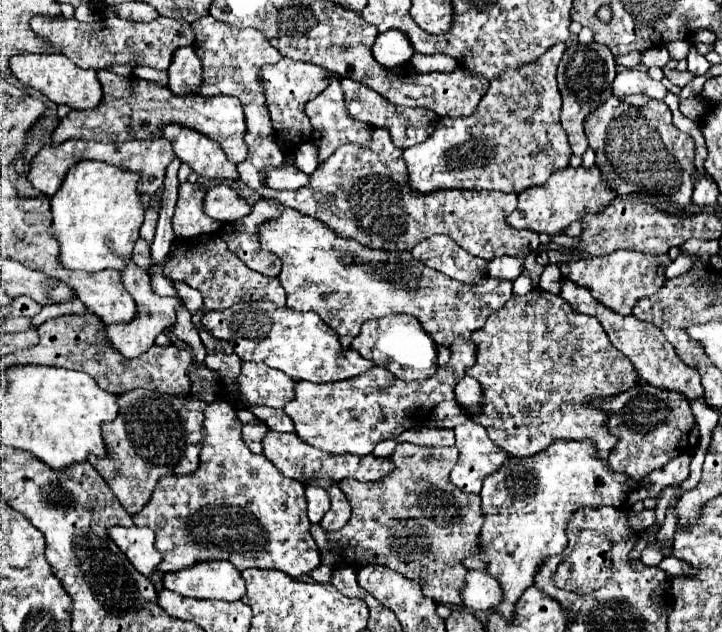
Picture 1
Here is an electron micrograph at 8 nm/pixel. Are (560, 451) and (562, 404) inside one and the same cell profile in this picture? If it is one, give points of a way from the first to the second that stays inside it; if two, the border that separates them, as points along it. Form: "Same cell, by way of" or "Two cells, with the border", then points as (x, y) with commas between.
Two cells, with the border (533, 456), (544, 450), (544, 447), (555, 444), (555, 442), (563, 440), (589, 440)

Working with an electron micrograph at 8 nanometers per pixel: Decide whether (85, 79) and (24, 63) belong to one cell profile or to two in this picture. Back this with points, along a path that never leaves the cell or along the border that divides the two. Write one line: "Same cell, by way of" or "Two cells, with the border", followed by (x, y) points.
Same cell, by way of (64, 79)

